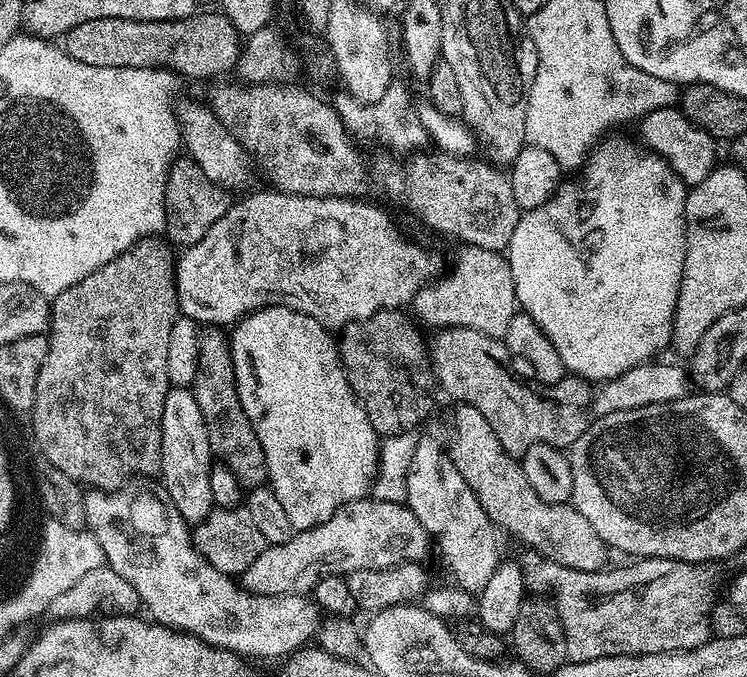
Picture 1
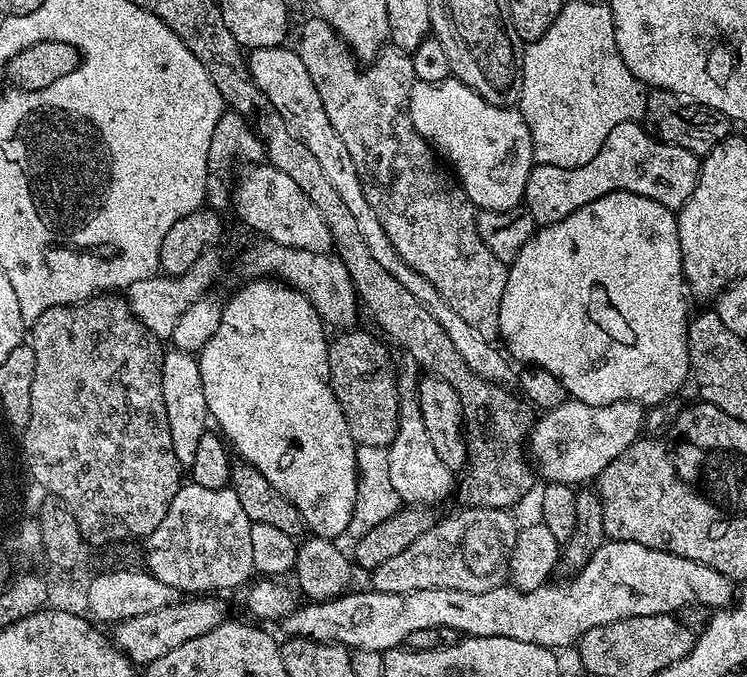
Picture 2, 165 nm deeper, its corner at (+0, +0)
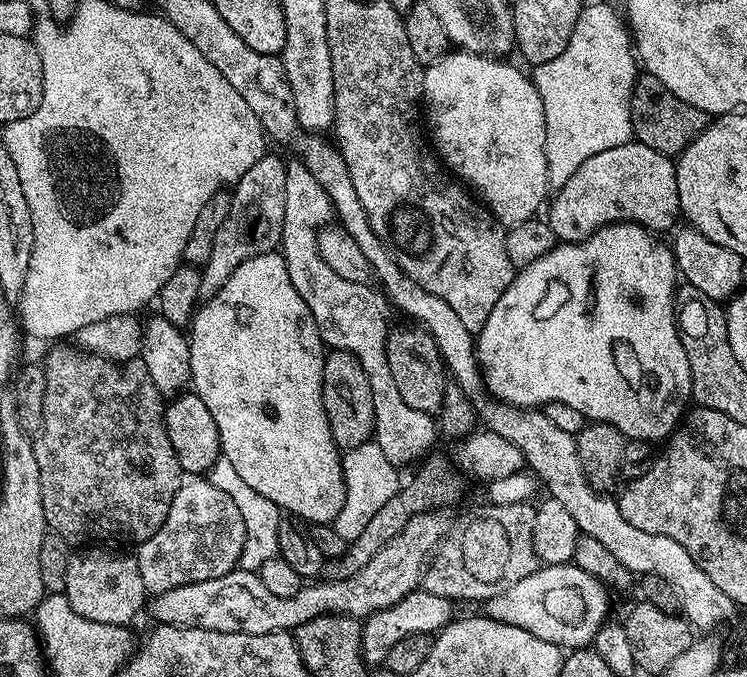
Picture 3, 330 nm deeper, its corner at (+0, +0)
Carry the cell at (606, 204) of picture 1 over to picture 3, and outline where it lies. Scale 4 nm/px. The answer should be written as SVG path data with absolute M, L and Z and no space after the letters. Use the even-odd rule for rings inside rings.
M607 224L579 244L557 243L542 258L530 262L530 266L519 269L513 275L510 286L494 302L494 310L490 310L490 318L482 326L475 337L476 363L480 367L480 375L489 397L502 404L512 404L516 408L529 410L539 409L550 402L566 402L573 410L578 410L585 421L598 424L609 424L619 430L629 441L651 442L650 440L667 441L676 431L685 415L684 403L692 400L692 379L690 378L690 358L686 358L686 350L682 350L680 334L676 330L676 310L674 301L678 291L678 273L676 259L672 257L671 247L667 243L659 244L657 237L638 224Z

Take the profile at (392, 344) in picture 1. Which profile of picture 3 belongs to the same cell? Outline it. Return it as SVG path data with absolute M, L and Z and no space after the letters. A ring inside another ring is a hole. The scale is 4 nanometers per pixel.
M329 351L322 370L322 398L332 441L341 450L362 446L374 436L374 404L362 366L350 352Z

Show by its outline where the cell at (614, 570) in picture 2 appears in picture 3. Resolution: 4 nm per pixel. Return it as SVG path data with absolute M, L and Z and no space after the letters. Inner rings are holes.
M545 564L537 567L534 574L526 574L526 578L522 578L522 582L516 583L515 586L510 586L510 590L483 601L482 612L492 620L518 626L534 638L540 638L542 642L557 644L561 650L575 650L589 647L600 628L609 619L608 596L610 597L609 589L605 588L602 582L598 582L598 578L582 571L577 564Z

